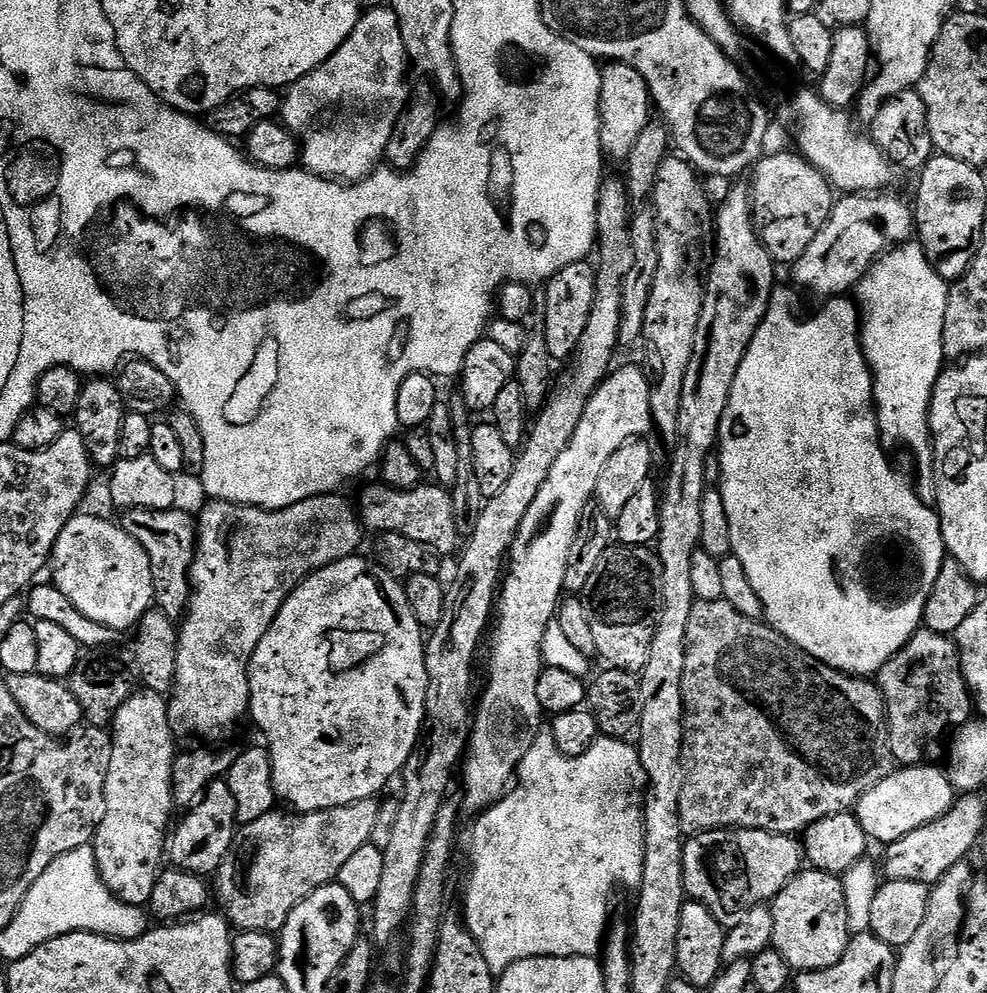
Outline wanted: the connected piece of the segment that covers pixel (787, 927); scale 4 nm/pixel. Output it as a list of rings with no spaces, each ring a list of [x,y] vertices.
[[[801,870],[770,902],[774,930],[771,947],[796,972],[817,972],[834,966],[850,939],[844,882],[829,872]]]

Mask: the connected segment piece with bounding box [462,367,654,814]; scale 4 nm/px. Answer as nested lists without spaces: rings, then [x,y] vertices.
[[[617,367],[615,371],[613,371],[604,381],[598,386],[598,390],[592,397],[590,398],[590,402],[586,402],[586,410],[582,413],[582,420],[578,422],[578,428],[574,430],[574,438],[570,438],[570,446],[566,446],[566,450],[562,450],[561,456],[554,461],[554,466],[550,470],[550,474],[546,478],[546,482],[542,482],[542,490],[538,490],[538,498],[534,498],[534,503],[531,504],[530,510],[526,510],[526,518],[522,518],[522,526],[518,530],[518,534],[516,535],[516,541],[512,543],[512,547],[510,549],[510,559],[507,561],[506,564],[506,571],[503,573],[502,576],[502,583],[499,585],[498,588],[498,603],[494,608],[494,627],[491,629],[490,638],[492,634],[492,649],[488,652],[488,685],[484,688],[484,693],[480,696],[480,705],[477,706],[476,712],[474,708],[474,715],[471,717],[470,720],[470,731],[468,733],[468,746],[467,749],[462,757],[462,770],[464,766],[464,800],[462,799],[462,808],[465,813],[472,812],[471,814],[479,814],[484,812],[487,808],[491,808],[493,804],[496,804],[497,801],[504,796],[506,789],[509,787],[509,784],[513,781],[516,769],[519,768],[520,762],[522,758],[528,753],[530,745],[533,743],[532,740],[532,727],[535,726],[536,723],[539,722],[540,716],[542,717],[542,709],[540,703],[538,702],[538,698],[536,697],[536,687],[538,686],[538,678],[540,677],[540,673],[542,671],[542,661],[544,655],[542,654],[542,638],[544,637],[544,631],[546,630],[546,626],[548,624],[553,623],[557,619],[558,616],[558,609],[562,603],[562,597],[565,595],[564,590],[564,579],[566,578],[566,558],[570,558],[570,545],[574,543],[574,534],[578,534],[578,522],[580,521],[580,515],[584,513],[584,511],[590,507],[590,501],[596,495],[596,487],[598,486],[598,474],[602,474],[602,466],[606,466],[606,462],[610,462],[610,454],[614,454],[618,450],[622,450],[622,446],[626,446],[633,438],[644,438],[644,436],[649,431],[650,433],[653,431],[654,425],[652,423],[652,407],[650,406],[650,398],[648,397],[648,378],[647,375],[643,371],[640,372],[636,368],[620,368]]]

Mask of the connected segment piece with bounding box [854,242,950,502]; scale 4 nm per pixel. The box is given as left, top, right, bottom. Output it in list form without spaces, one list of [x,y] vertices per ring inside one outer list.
[[[905,242],[887,252],[864,273],[860,283],[854,289],[855,299],[858,301],[858,307],[862,317],[862,331],[860,334],[860,343],[864,345],[864,356],[868,359],[868,368],[872,372],[872,398],[876,410],[876,424],[880,428],[881,437],[897,440],[900,444],[905,444],[910,451],[916,455],[916,476],[914,480],[915,487],[918,489],[918,495],[921,500],[928,502],[936,495],[934,486],[934,466],[932,465],[932,433],[928,430],[928,408],[932,404],[932,391],[936,385],[936,379],[940,377],[941,372],[946,367],[946,357],[944,354],[944,343],[942,342],[942,326],[946,318],[946,302],[948,301],[948,290],[950,284],[940,277],[930,266],[926,254],[920,249],[919,243]]]

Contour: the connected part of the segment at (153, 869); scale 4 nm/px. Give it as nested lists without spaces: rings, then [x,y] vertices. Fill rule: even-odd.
[[[147,690],[133,692],[131,698],[117,710],[110,725],[112,753],[104,787],[106,810],[102,814],[102,822],[96,828],[94,847],[96,865],[105,886],[127,904],[147,905],[150,894],[154,894],[154,882],[166,864],[166,845],[170,840],[174,813],[172,764],[178,755],[178,747],[172,741],[172,731],[174,725],[170,719],[169,701],[161,693]]]

